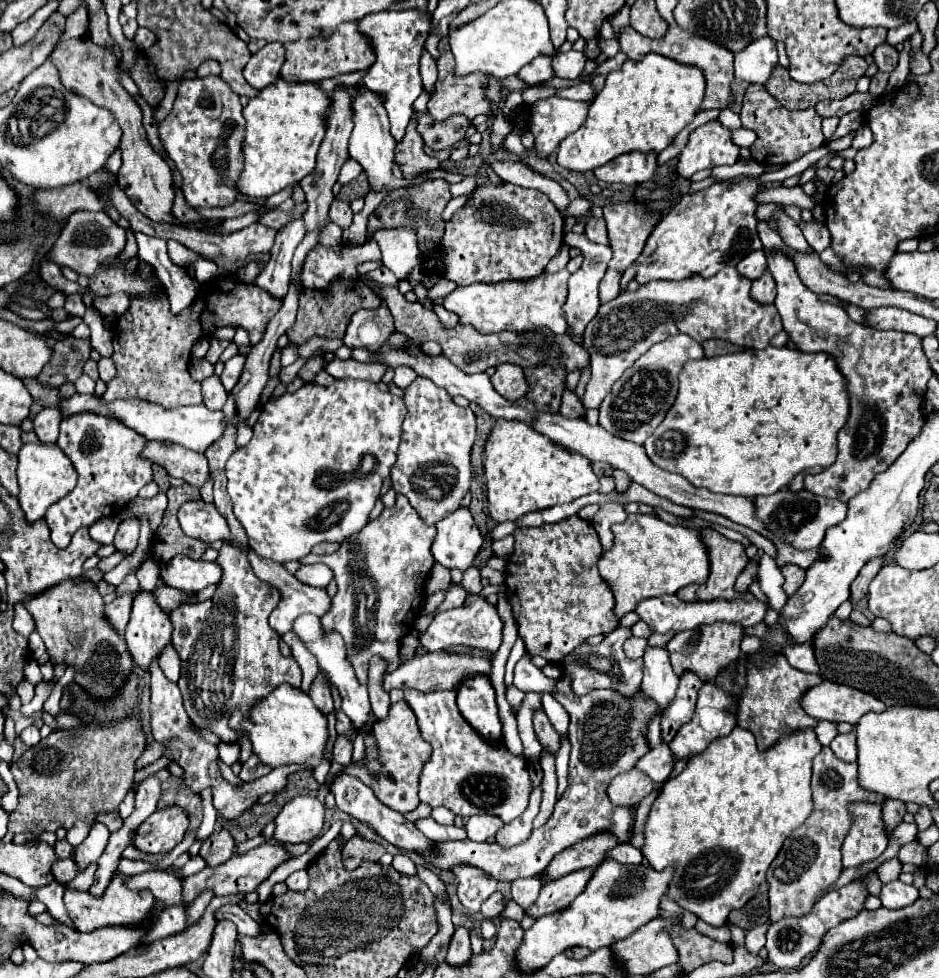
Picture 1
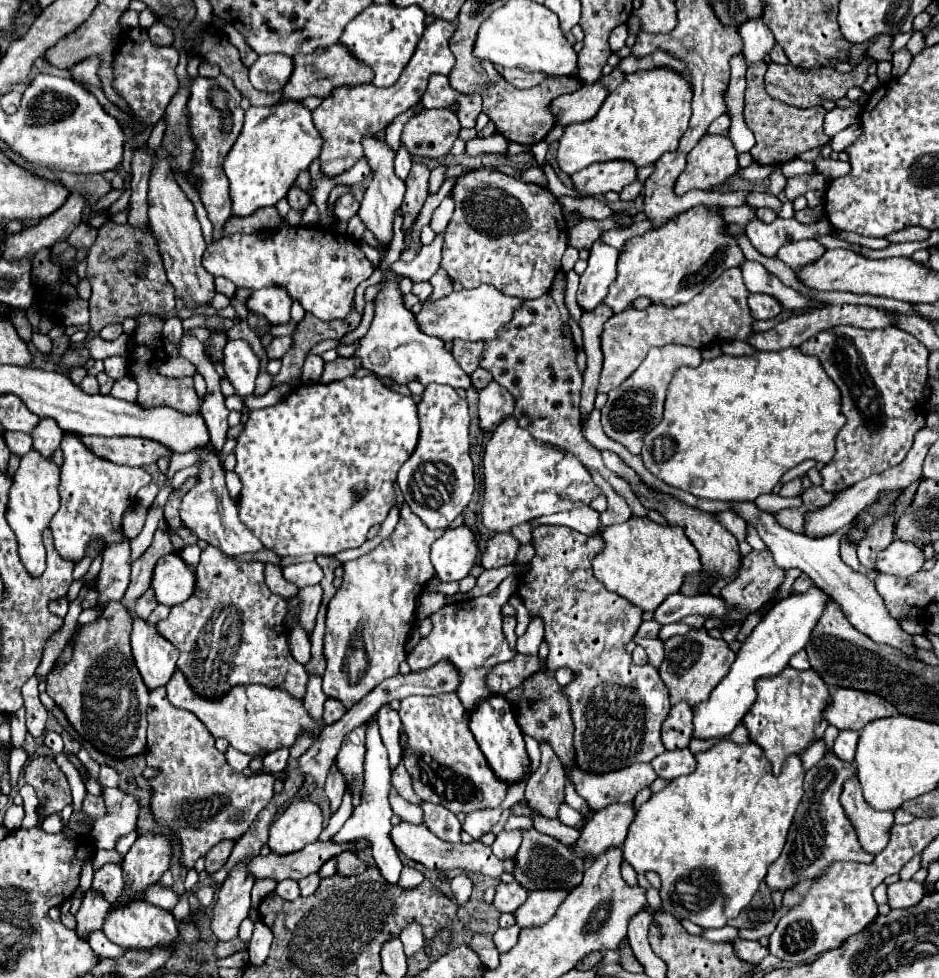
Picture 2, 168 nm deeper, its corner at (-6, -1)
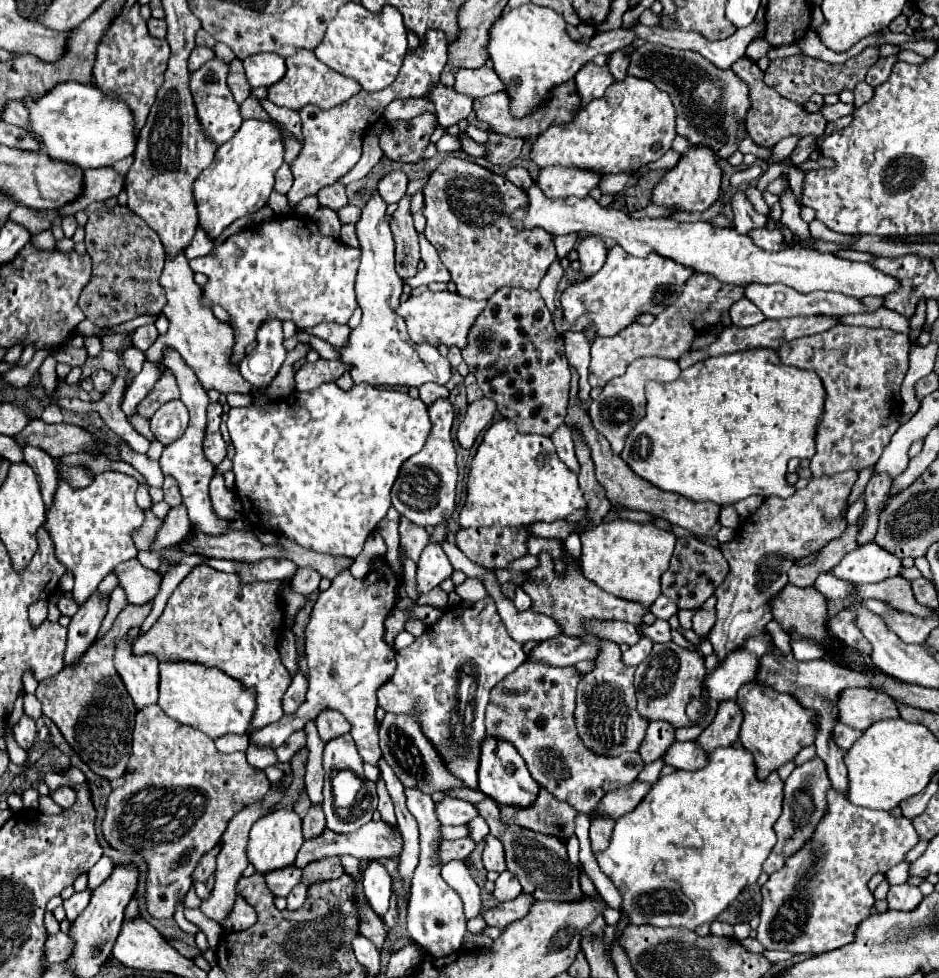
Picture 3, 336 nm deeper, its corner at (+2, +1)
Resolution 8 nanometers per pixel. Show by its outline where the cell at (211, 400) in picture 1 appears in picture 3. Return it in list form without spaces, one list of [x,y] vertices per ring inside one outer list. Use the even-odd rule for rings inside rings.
[[[210,403],[208,427],[206,427],[206,437],[204,437],[204,455],[212,465],[222,463],[222,459],[226,457],[226,443],[220,435],[220,417],[222,417],[220,403]]]

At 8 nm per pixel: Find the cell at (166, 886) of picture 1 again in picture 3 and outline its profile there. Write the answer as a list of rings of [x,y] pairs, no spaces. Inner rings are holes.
[[[86,887],[84,891],[78,891],[74,893],[70,899],[64,901],[64,909],[66,909],[66,919],[72,923],[76,921],[76,917],[88,907],[90,903],[90,897],[92,897],[92,891]]]

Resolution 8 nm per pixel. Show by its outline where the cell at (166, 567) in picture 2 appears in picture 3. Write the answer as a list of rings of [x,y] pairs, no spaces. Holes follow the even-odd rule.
[[[138,559],[124,561],[124,565],[116,567],[116,573],[120,575],[120,585],[124,587],[132,605],[150,603],[160,593],[162,575],[154,569],[144,567]]]

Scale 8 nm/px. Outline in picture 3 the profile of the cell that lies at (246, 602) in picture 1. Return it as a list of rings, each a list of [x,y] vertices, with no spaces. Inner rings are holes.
[[[196,565],[174,589],[158,621],[134,641],[132,649],[134,653],[154,653],[160,661],[190,661],[190,663],[202,663],[208,667],[218,667],[220,671],[240,681],[244,687],[254,687],[258,691],[258,709],[254,713],[252,729],[274,723],[282,719],[280,701],[292,681],[278,653],[280,633],[276,627],[282,627],[282,615],[284,615],[282,601],[276,593],[278,585],[280,585],[278,581],[242,583],[238,573],[224,573],[208,565]]]

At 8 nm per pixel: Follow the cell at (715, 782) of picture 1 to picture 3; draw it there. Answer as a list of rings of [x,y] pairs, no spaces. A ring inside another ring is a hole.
[[[730,745],[724,749],[716,749],[710,753],[708,763],[704,769],[700,771],[674,771],[666,777],[660,777],[652,789],[648,791],[648,795],[640,801],[640,805],[620,817],[614,825],[612,831],[612,839],[610,839],[610,847],[606,851],[602,851],[600,855],[596,855],[596,861],[600,865],[600,869],[614,881],[614,885],[620,889],[624,903],[622,903],[622,911],[630,913],[630,923],[634,925],[642,925],[642,923],[650,923],[656,927],[684,927],[694,931],[698,925],[702,923],[712,923],[738,895],[746,885],[752,885],[758,881],[760,873],[762,873],[762,863],[768,859],[768,853],[772,851],[772,847],[776,845],[776,833],[774,833],[774,823],[778,821],[780,813],[782,813],[782,789],[784,783],[780,781],[778,771],[770,773],[768,779],[760,781],[756,777],[756,765],[754,765],[754,757],[752,753],[748,753],[742,745]]]

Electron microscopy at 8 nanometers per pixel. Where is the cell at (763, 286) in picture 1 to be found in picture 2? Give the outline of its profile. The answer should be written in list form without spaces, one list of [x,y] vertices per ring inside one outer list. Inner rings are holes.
[[[750,295],[748,305],[754,319],[774,319],[782,311],[782,307],[776,303],[776,299],[770,299],[770,295]]]

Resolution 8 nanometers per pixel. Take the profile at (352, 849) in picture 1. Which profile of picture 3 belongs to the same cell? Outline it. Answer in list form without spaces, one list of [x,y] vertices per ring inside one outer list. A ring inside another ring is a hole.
[[[324,857],[318,861],[312,861],[308,867],[304,867],[302,883],[310,885],[312,881],[326,881],[326,879],[338,879],[344,875],[344,867],[340,865],[338,857]]]

